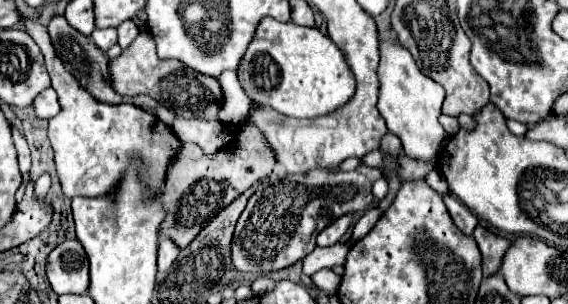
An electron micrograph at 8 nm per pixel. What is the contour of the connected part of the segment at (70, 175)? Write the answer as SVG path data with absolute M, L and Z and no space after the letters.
M24 19L24 27L44 55L52 87L56 89L62 107L62 111L54 119L50 119L48 139L54 149L56 171L64 195L72 199L102 197L102 193L114 193L114 189L118 189L118 181L122 181L132 161L138 161L142 165L140 179L144 185L162 185L168 167L174 163L174 157L182 147L182 141L180 137L176 137L174 129L162 123L156 115L136 105L106 105L96 101L64 69L62 61L54 53L48 31L30 19Z

